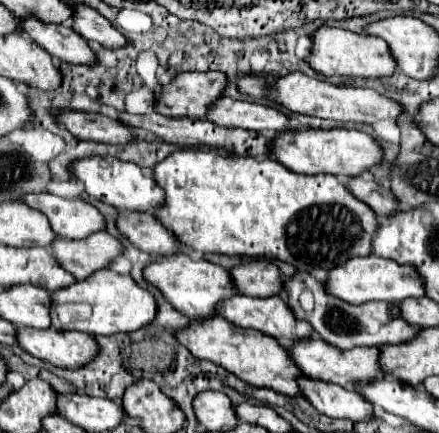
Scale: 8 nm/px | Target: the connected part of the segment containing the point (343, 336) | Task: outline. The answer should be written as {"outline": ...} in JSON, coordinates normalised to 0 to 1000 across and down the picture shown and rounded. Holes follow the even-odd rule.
{"outline":[[[674,626],[665,635],[661,649],[647,654],[642,672],[656,681],[656,704],[670,723],[670,732],[679,741],[697,741],[711,751],[711,760],[724,769],[729,783],[738,783],[752,797],[765,797],[774,806],[802,806],[806,797],[847,797],[847,801],[866,801],[875,792],[920,792],[934,788],[938,778],[948,778],[948,769],[957,764],[943,751],[929,751],[925,741],[916,741],[916,732],[907,727],[907,704],[897,700],[879,700],[879,695],[838,695],[825,704],[802,704],[793,695],[779,695],[770,686],[756,686],[738,672],[733,654],[720,649],[702,626]],[[688,672],[706,672],[715,686],[715,709],[711,718],[692,718],[683,709],[683,677]]]}

